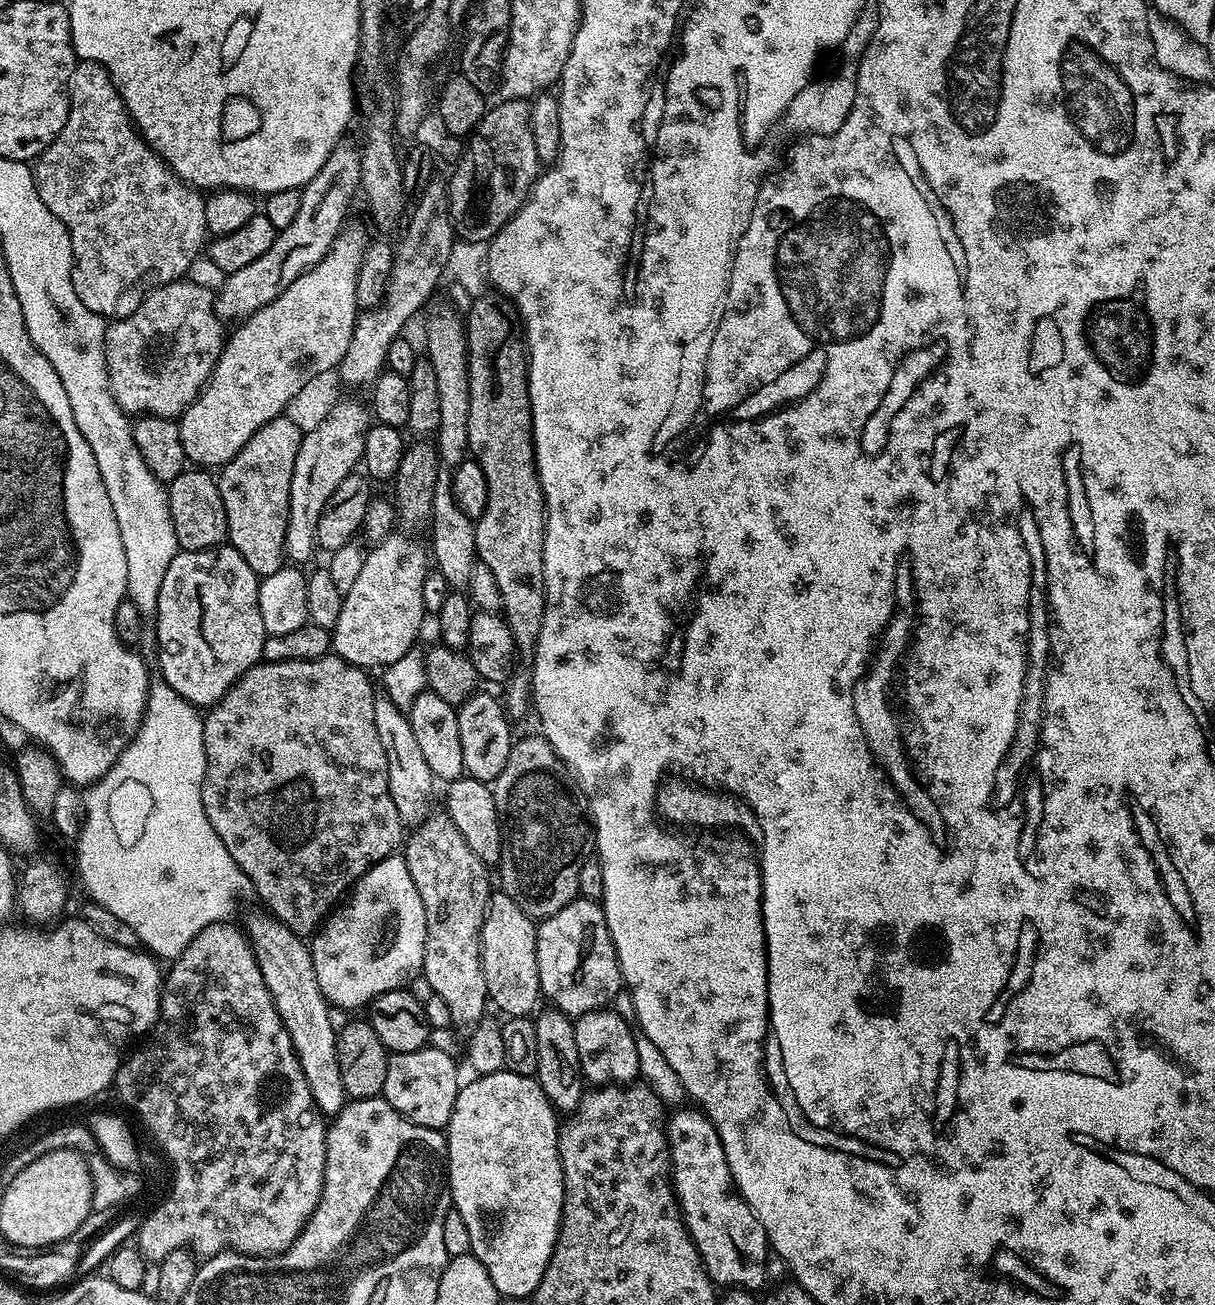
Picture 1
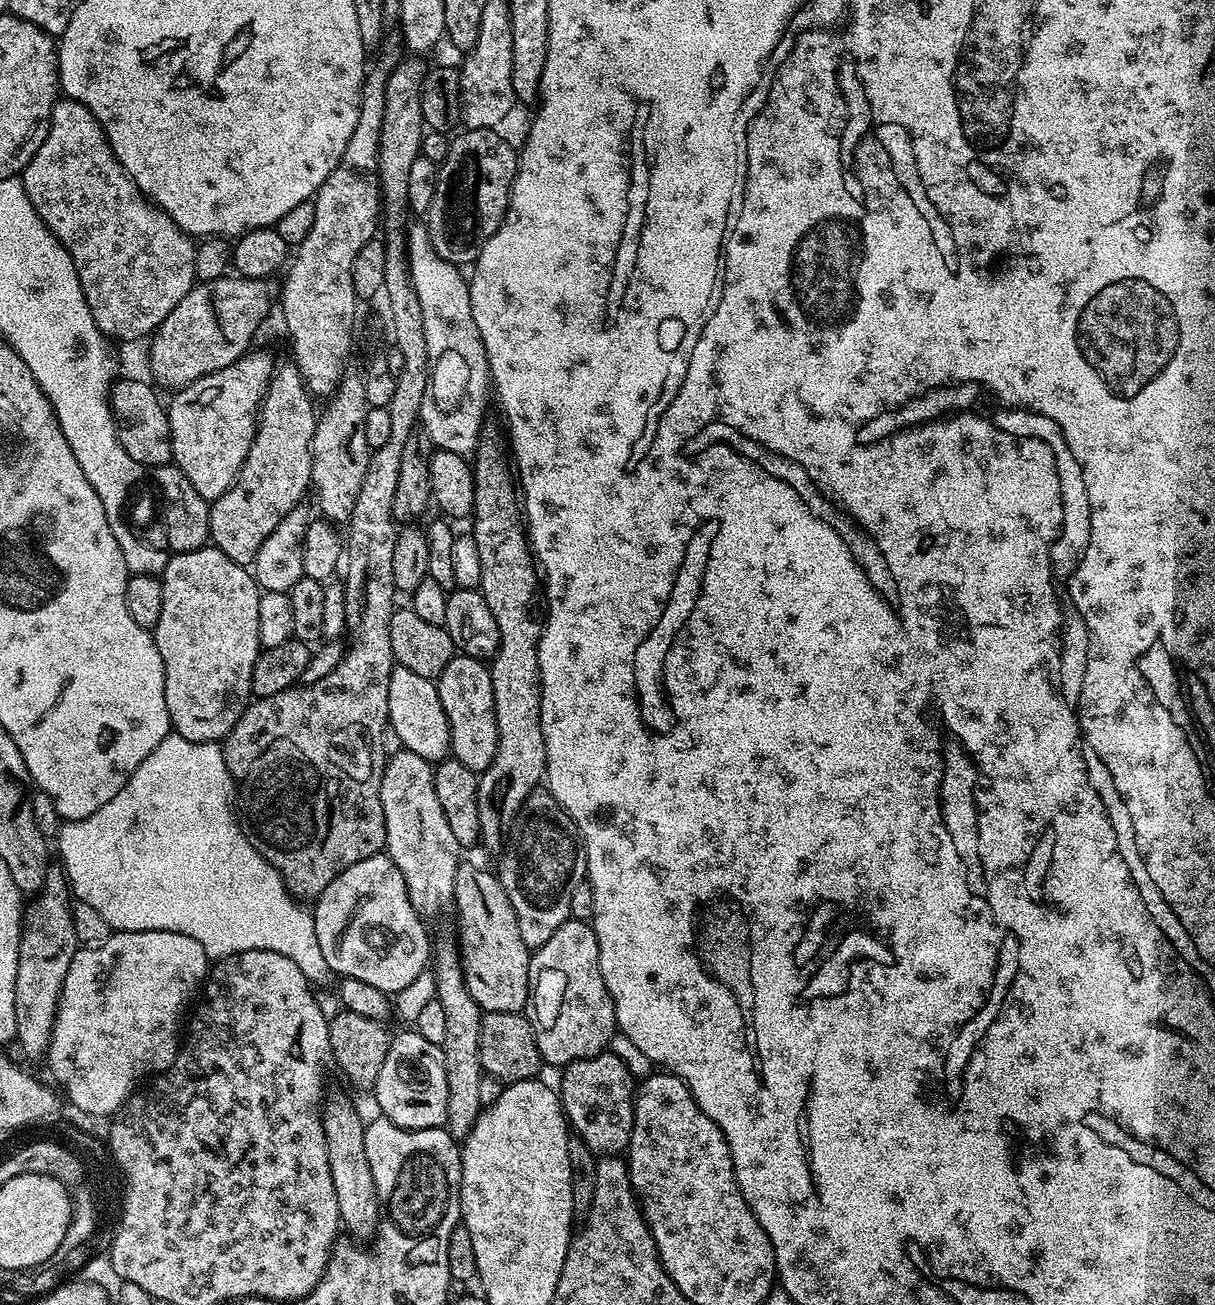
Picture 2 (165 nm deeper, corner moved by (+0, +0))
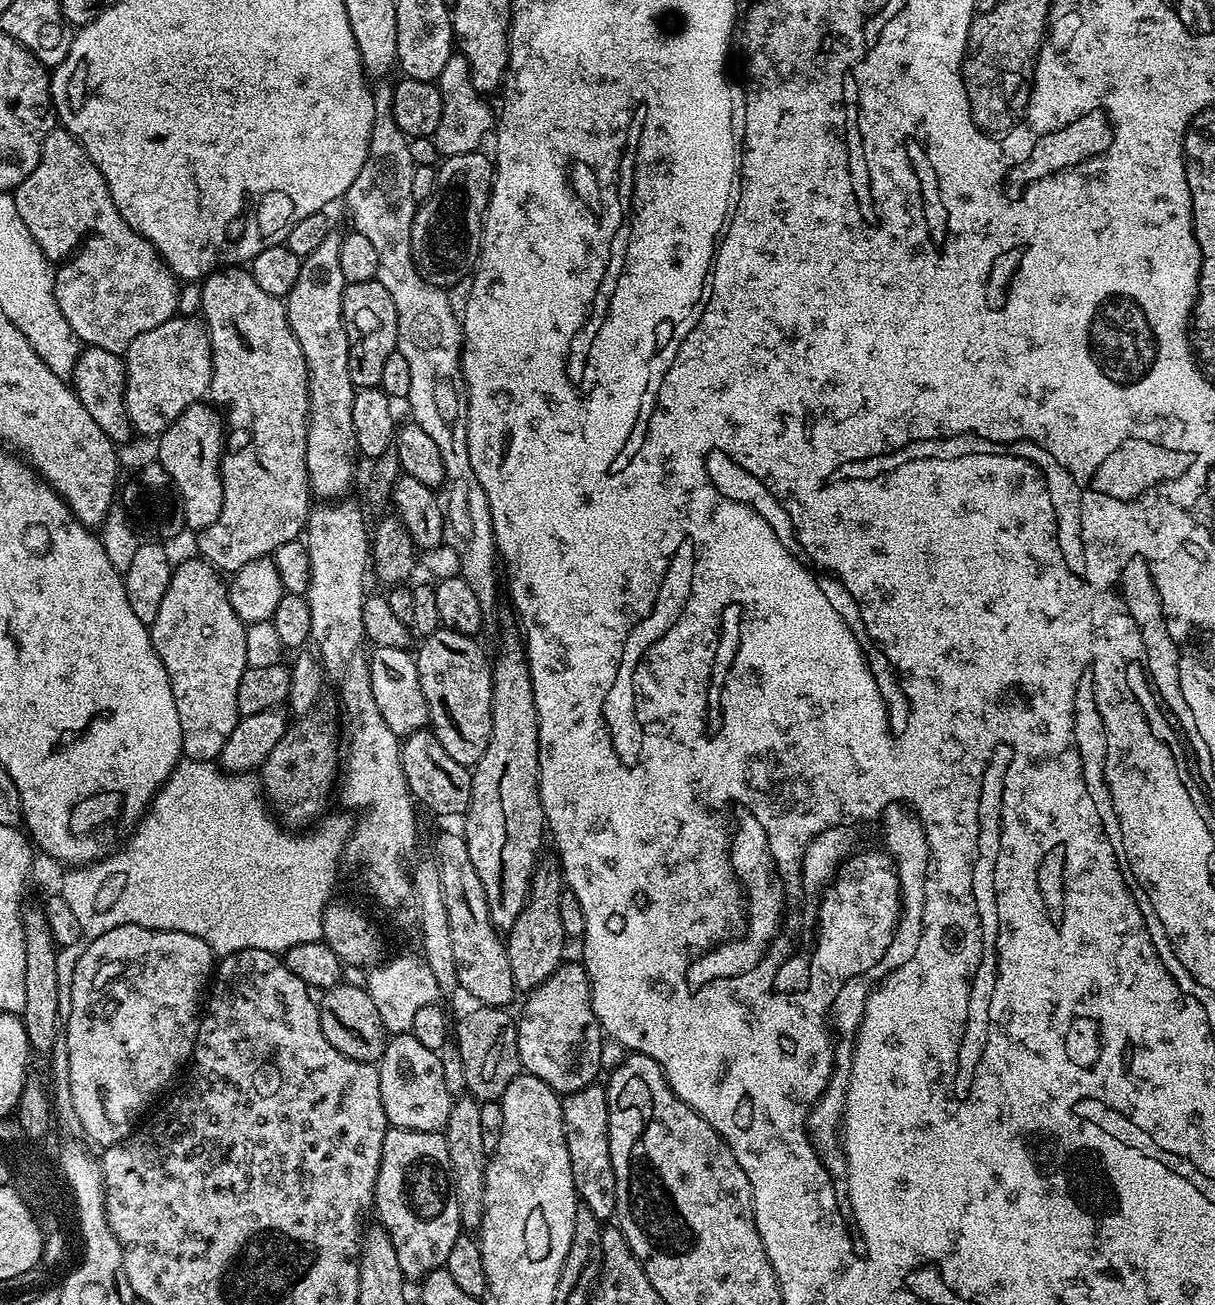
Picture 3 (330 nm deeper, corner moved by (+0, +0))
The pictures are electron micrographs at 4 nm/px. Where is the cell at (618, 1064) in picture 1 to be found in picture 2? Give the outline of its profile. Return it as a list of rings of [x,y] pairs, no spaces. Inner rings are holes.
[[[612,1051],[599,1052],[585,1060],[563,1065],[558,1083],[560,1106],[571,1131],[582,1138],[593,1154],[620,1154],[632,1137],[634,1078]]]

